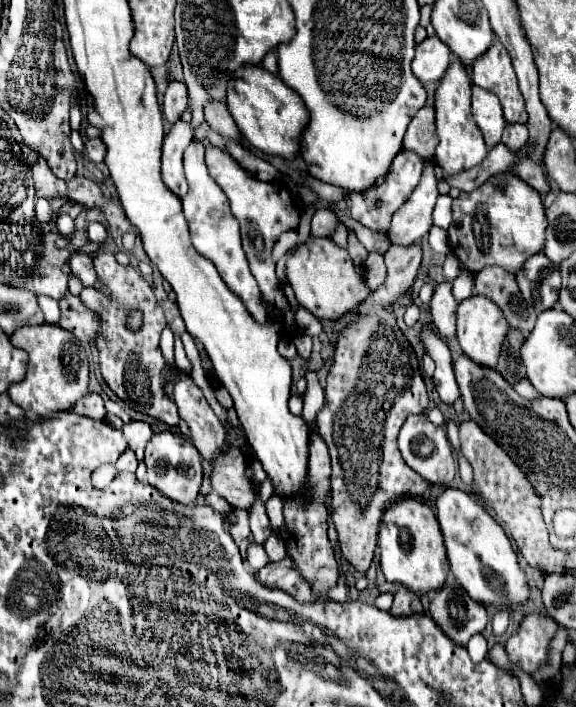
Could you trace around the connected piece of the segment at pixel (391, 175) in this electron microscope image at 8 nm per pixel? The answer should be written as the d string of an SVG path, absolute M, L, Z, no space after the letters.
M401 151L395 157L395 161L393 161L393 165L391 165L391 169L387 173L387 177L381 183L373 185L371 189L367 189L363 193L351 193L351 197L349 197L351 217L357 223L369 227L371 231L385 233L387 227L389 227L389 221L391 221L393 213L409 199L411 191L415 191L415 187L419 185L419 179L423 175L423 163L425 163L425 159L421 155L417 155L415 151Z

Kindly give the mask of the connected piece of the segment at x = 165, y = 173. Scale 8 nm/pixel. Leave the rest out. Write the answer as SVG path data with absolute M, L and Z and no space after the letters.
M177 121L163 139L161 177L177 197L183 197L187 193L187 179L183 175L183 151L191 143L191 139L193 131L183 121Z

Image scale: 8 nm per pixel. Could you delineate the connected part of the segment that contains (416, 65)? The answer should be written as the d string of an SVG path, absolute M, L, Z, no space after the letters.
M431 35L415 47L415 59L411 67L421 83L433 83L445 75L449 63L451 63L449 47L437 35Z

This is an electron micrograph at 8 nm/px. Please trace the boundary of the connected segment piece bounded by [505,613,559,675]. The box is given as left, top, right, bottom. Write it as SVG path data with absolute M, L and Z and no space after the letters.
M527 615L521 621L517 633L513 633L505 645L509 659L525 673L533 675L541 665L545 665L547 645L557 629L559 625L545 615Z

